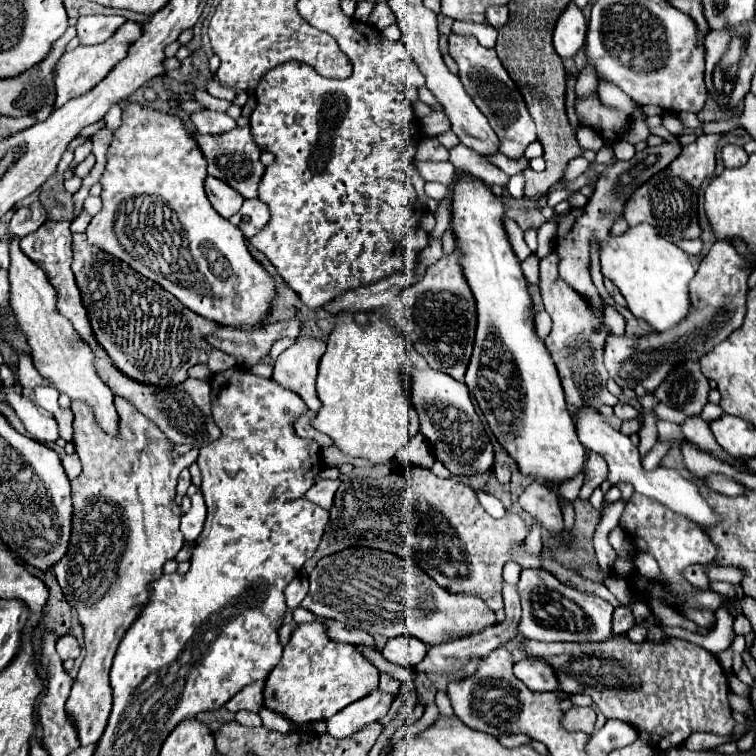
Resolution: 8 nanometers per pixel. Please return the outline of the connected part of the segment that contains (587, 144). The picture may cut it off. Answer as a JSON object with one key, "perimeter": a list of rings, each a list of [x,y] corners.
{"perimeter":[[[579,128],[579,130],[577,130],[577,138],[579,138],[579,144],[581,144],[585,150],[599,152],[599,150],[603,148],[603,138],[601,138],[595,130],[583,130],[583,128]]]}

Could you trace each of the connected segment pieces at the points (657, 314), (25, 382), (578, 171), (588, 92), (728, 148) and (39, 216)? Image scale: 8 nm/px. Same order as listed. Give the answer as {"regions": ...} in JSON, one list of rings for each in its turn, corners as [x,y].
{"regions":[[[[649,224],[629,228],[623,236],[609,236],[601,248],[601,272],[619,288],[633,316],[645,320],[657,332],[677,326],[691,312],[689,282],[695,268],[689,254],[663,240]]],[[[19,352],[19,370],[17,370],[17,374],[19,374],[19,382],[21,382],[23,388],[35,388],[37,384],[49,384],[37,374],[37,370],[31,362],[31,356],[27,352]]],[[[583,156],[571,160],[569,166],[567,166],[567,172],[565,172],[565,178],[567,178],[567,180],[575,180],[577,176],[581,176],[581,174],[587,170],[587,166],[589,166],[589,162],[587,162]]],[[[581,70],[579,78],[577,78],[577,86],[575,86],[575,94],[577,98],[589,98],[593,94],[597,94],[597,86],[599,86],[599,80],[597,76],[591,72],[591,70]]],[[[725,144],[721,156],[723,156],[723,162],[727,168],[737,168],[737,166],[743,166],[747,162],[747,152],[735,144]]],[[[33,202],[29,206],[17,208],[15,216],[9,222],[9,230],[13,230],[13,234],[17,234],[19,238],[35,232],[41,224],[45,224],[49,218],[45,206],[41,202]]]]}

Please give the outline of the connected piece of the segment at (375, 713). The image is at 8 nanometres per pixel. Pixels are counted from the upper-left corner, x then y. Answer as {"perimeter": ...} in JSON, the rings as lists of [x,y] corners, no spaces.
{"perimeter":[[[375,690],[373,694],[365,696],[363,700],[357,700],[353,704],[349,704],[347,708],[343,708],[341,712],[337,712],[335,716],[331,716],[327,720],[327,734],[337,740],[347,738],[347,736],[359,732],[361,728],[365,728],[367,724],[383,720],[387,716],[389,708],[391,708],[391,696]]]}

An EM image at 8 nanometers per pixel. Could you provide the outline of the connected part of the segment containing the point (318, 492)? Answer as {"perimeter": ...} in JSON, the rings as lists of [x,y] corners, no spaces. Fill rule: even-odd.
{"perimeter":[[[319,480],[319,482],[309,490],[307,496],[309,496],[311,502],[315,502],[315,504],[319,504],[321,508],[327,510],[327,508],[333,504],[333,496],[335,496],[339,484],[341,484],[341,480]]]}

